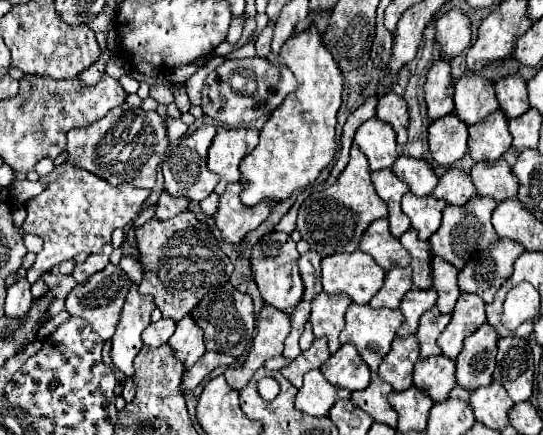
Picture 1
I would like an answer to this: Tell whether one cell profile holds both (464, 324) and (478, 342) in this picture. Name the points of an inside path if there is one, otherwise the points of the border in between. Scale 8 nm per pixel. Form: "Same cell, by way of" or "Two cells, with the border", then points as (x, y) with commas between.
Two cells, with the border (455, 360), (464, 347), (464, 340), (487, 321)

